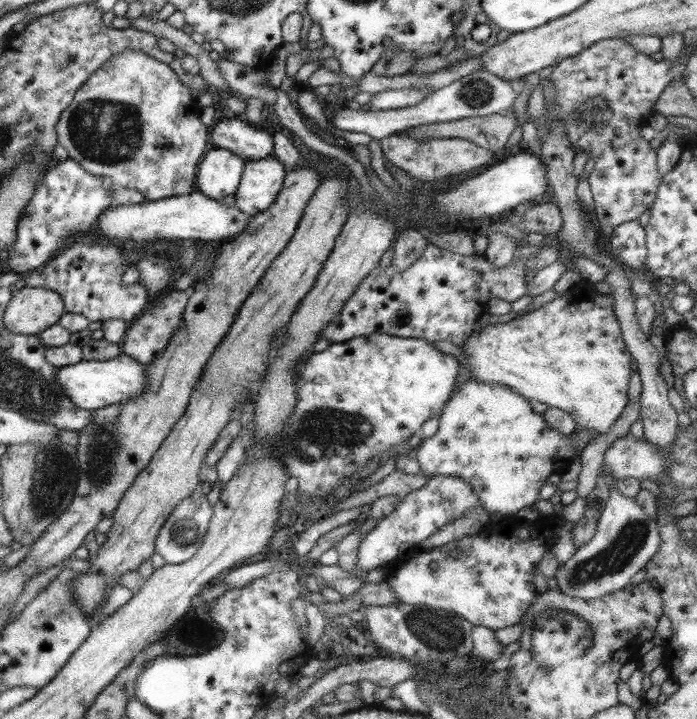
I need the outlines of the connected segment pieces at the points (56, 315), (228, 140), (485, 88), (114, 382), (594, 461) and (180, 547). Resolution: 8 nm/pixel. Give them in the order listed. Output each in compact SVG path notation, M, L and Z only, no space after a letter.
M21 288L17 290L17 296L9 300L9 308L3 314L3 324L11 334L23 334L23 336L39 336L53 324L61 320L65 314L65 300L61 294L55 294L53 290L43 288Z
M239 116L219 122L213 128L211 140L213 140L215 148L225 148L225 150L237 154L239 158L243 158L245 162L263 160L273 154L271 136L261 128L249 126Z
M473 70L471 74L459 78L451 86L439 88L431 94L427 94L419 104L401 108L401 110L349 110L347 106L333 106L327 116L331 120L331 126L345 130L345 132L363 132L371 136L373 140L383 140L393 134L399 134L403 130L409 130L413 126L421 124L433 124L433 122L453 122L453 120L463 120L463 118L483 118L489 114L501 114L511 110L513 100L519 94L509 86L509 82L485 72L485 70Z
M119 354L113 360L105 360L105 362L81 360L73 366L65 366L59 370L59 382L61 382L67 398L77 408L87 410L87 412L95 412L99 408L115 406L115 404L127 402L135 396L141 396L141 392L145 392L147 378L149 378L149 374L147 374L145 366L141 366L141 362L135 362L133 358L123 356L123 354Z
M627 404L625 410L621 412L621 416L617 418L617 422L611 426L611 430L603 436L595 436L595 440L589 444L585 444L579 452L579 464L581 464L581 472L579 472L579 478L577 478L577 486L575 486L575 492L577 492L577 498L587 498L589 492L593 492L597 480L599 480L599 470L601 470L601 464L605 460L605 452L607 448L617 440L617 438L623 438L629 434L629 426L639 418L639 404Z
M197 488L187 500L183 500L173 514L169 516L169 520L165 522L163 530L157 536L157 548L155 552L167 562L167 564L185 564L187 560L191 560L195 556L195 552L199 550L199 546L205 540L205 532L209 530L209 522L213 516L213 508L209 506L205 494L201 494L201 488Z

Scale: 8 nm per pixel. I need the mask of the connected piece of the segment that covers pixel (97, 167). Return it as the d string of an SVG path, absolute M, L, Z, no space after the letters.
M129 48L129 50L113 56L93 76L89 76L89 80L75 94L69 108L65 108L65 112L61 112L61 118L57 122L57 144L61 144L65 148L69 160L77 160L77 164L81 164L85 170L89 170L95 176L103 176L113 186L141 192L145 196L145 202L169 200L169 198L175 198L181 194L191 194L191 186L193 186L193 182L197 182L197 174L195 174L195 168L199 168L197 162L201 162L201 156L207 154L207 126L203 126L199 120L199 108L191 108L191 106L193 106L193 98L191 98L187 86L177 80L177 76L173 74L171 68L167 68L165 62L159 62L141 50Z

